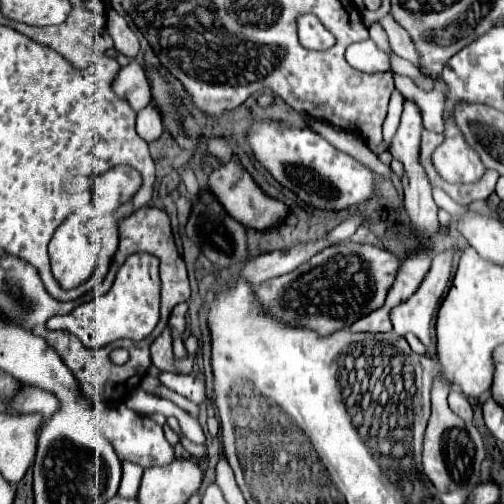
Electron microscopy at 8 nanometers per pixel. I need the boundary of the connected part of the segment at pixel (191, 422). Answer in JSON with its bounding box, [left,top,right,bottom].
[173,407,205,445]

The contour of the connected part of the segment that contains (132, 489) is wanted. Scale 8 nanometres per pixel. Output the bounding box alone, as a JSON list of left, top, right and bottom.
[119,461,141,497]

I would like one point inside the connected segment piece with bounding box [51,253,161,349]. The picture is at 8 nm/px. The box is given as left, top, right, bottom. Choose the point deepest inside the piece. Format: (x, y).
(130, 310)

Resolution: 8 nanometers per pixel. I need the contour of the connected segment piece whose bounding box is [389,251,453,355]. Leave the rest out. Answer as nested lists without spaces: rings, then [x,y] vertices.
[[[445,251],[445,253],[439,253],[433,257],[433,263],[431,263],[431,269],[429,273],[425,275],[425,279],[421,281],[419,289],[407,299],[403,301],[401,305],[395,305],[391,311],[389,311],[389,317],[391,317],[391,323],[393,323],[393,331],[399,336],[405,336],[408,331],[415,333],[421,343],[427,347],[427,355],[433,353],[433,327],[435,327],[435,311],[441,303],[441,297],[443,297],[443,291],[447,287],[447,281],[449,281],[449,275],[451,275],[451,257],[453,257],[453,251]]]

